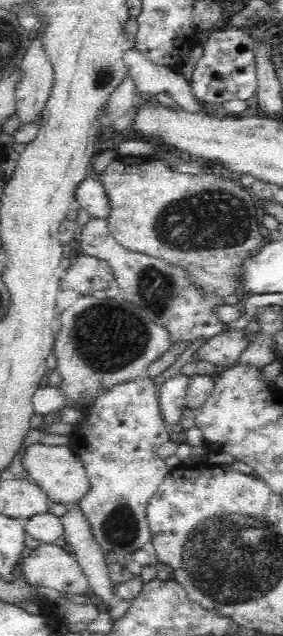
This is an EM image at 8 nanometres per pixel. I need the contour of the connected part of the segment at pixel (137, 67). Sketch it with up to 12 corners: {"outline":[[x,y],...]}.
{"outline":[[130,48],[123,56],[138,92],[166,91],[178,106],[205,112],[181,68],[152,63]]}

